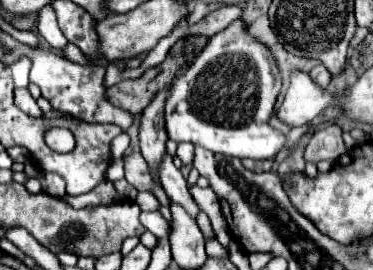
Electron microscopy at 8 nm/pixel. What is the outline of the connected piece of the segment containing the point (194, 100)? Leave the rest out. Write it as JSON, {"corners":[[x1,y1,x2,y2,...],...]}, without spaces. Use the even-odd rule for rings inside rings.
{"corners":[[245,20,231,22,223,32,209,38,209,44,171,84,165,100,165,130,173,142,191,142,195,146,219,152,225,156,267,160,279,154,285,146,285,136,267,124,273,114,277,94,281,90,281,70,273,52,247,32]]}

